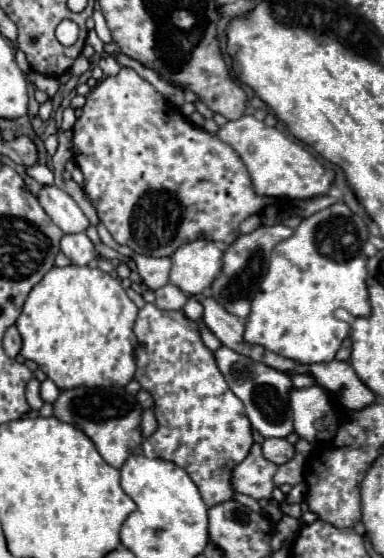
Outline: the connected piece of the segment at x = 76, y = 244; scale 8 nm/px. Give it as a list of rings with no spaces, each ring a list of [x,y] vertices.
[[[82,232],[66,234],[60,242],[60,248],[70,258],[70,262],[78,264],[78,266],[86,266],[90,260],[96,258],[96,250],[94,250],[92,240]]]

